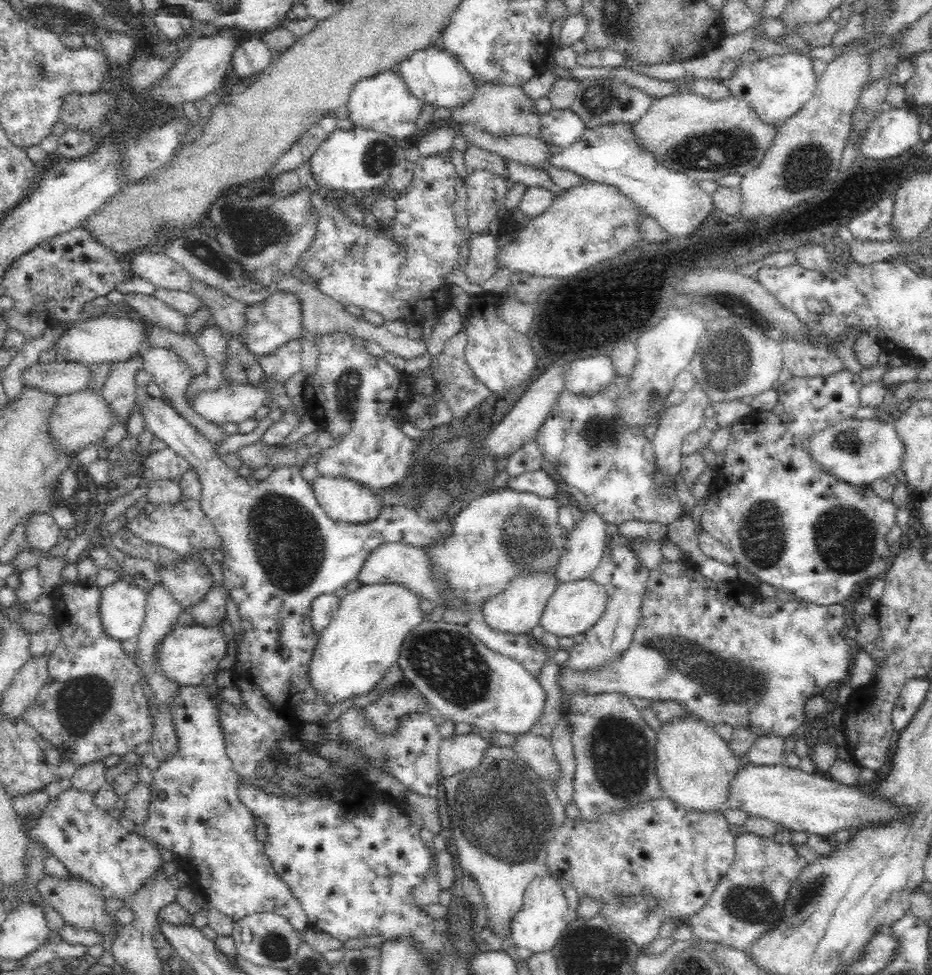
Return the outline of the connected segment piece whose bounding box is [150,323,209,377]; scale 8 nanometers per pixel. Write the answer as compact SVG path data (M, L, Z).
M153 323L150 347L163 347L174 352L190 368L194 377L206 377L208 358L194 336L188 333L176 334L168 329L158 328Z

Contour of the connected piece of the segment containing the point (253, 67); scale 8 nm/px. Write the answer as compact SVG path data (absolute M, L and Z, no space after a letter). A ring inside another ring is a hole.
M240 39L234 47L231 66L236 73L247 78L264 70L276 55L262 39Z

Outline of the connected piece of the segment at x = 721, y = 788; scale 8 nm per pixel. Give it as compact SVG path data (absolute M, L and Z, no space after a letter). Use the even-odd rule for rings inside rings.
M694 713L674 715L655 730L656 774L665 797L689 810L727 810L724 800L730 779L743 760L734 756L727 742Z

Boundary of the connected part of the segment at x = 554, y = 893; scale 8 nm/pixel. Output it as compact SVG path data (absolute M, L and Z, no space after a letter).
M536 876L523 894L523 905L512 922L512 940L516 948L526 948L531 953L552 951L564 929L572 920L562 885L550 876Z

